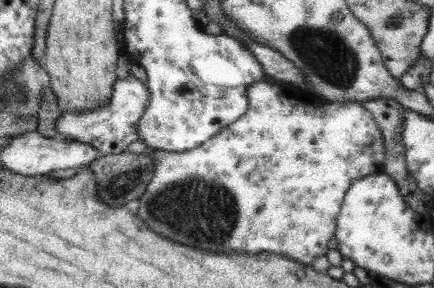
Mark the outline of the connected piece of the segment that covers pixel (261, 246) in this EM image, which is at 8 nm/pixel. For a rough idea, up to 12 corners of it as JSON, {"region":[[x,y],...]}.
{"region":[[264,80],[200,146],[151,150],[148,230],[210,254],[326,254],[380,172],[357,102]]}

